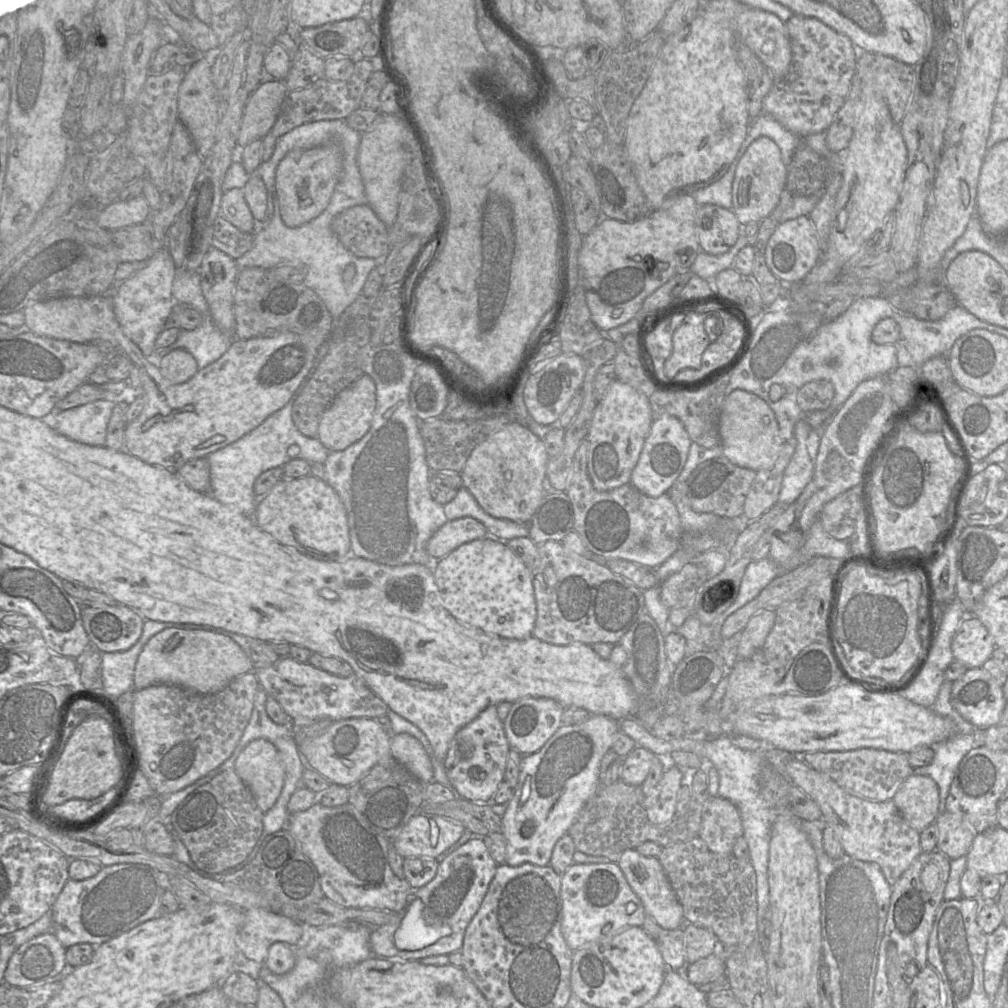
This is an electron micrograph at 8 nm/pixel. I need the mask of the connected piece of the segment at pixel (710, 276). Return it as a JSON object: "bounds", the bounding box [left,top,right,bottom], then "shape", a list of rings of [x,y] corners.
{"bounds":[691,236,749,281],"shape":[[[739,236],[736,243],[724,254],[710,255],[700,252],[691,267],[693,275],[707,281],[713,281],[718,273],[727,269],[733,269],[733,261],[737,253],[749,244],[745,236]]]}

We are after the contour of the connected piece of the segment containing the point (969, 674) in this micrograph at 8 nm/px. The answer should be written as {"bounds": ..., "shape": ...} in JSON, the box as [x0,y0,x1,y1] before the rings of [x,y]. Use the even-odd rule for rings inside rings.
{"bounds":[950,667,1006,729],"shape":[[[982,667],[968,669],[953,682],[950,700],[975,729],[997,725],[1006,706],[1002,684]]]}

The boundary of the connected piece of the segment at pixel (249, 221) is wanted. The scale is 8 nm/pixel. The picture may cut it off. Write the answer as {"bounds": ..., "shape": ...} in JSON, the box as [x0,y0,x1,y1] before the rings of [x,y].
{"bounds":[220,188,255,232],"shape":[[[232,188],[224,191],[221,199],[220,217],[243,232],[254,232],[255,219],[242,189]]]}

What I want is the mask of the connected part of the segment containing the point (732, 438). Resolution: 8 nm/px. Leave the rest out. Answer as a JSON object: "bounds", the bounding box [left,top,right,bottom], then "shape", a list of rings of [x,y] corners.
{"bounds":[719,389,784,471],"shape":[[[736,389],[724,400],[719,423],[720,447],[733,464],[759,471],[772,467],[784,444],[774,411],[758,395]]]}

